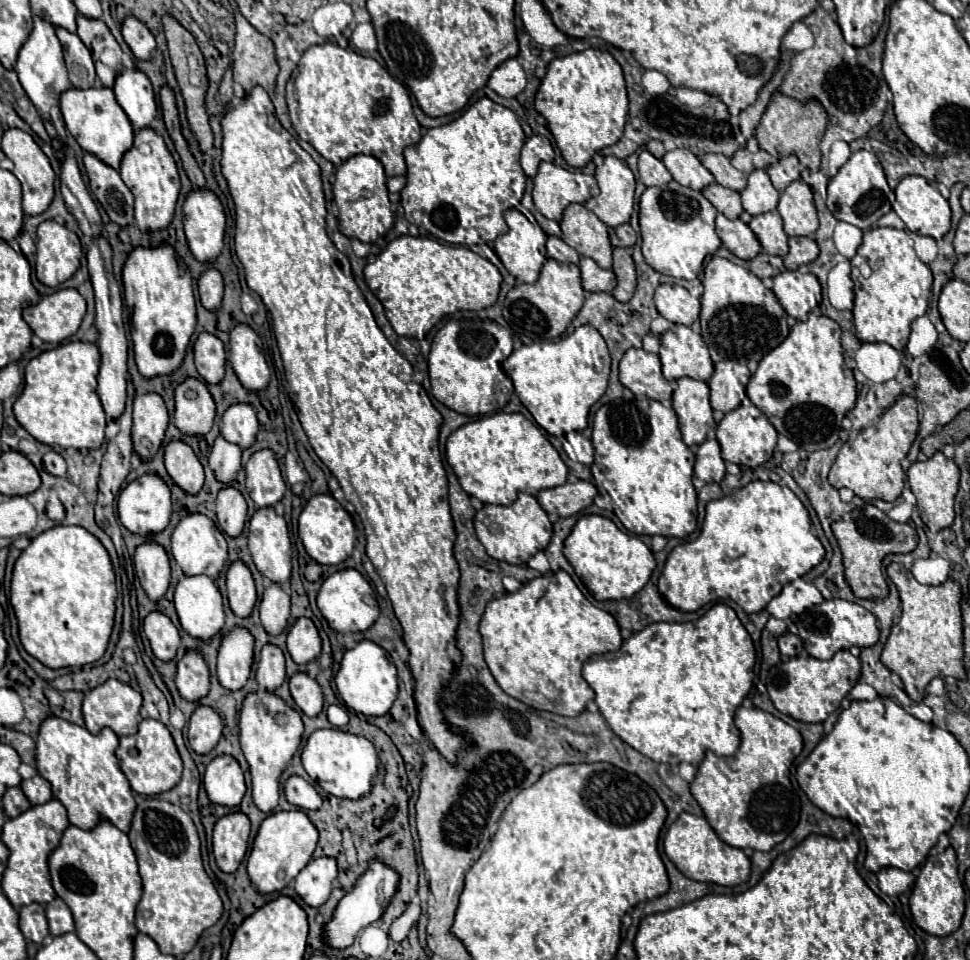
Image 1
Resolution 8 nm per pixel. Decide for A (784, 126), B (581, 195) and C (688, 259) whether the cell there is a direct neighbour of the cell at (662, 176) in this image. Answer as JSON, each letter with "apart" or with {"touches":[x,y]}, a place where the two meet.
{"A":"apart","B":"apart","C":{"touches":[660,185]}}

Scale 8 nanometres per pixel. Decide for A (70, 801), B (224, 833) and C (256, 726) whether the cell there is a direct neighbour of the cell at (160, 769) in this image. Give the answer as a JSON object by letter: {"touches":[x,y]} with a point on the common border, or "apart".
{"A":{"touches":[121,768]},"B":"apart","C":"apart"}

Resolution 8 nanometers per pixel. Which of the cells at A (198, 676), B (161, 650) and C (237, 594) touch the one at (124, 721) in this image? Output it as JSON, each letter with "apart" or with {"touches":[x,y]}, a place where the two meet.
{"A":"apart","B":"apart","C":"apart"}

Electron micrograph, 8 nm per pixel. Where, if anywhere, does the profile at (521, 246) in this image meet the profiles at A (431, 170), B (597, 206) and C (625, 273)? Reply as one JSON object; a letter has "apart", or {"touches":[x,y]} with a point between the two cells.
{"A":{"touches":[505,223]},"B":"apart","C":"apart"}

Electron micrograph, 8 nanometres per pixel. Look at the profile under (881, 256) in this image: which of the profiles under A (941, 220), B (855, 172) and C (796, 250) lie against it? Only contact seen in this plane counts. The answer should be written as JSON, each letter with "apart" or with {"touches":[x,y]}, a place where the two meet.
{"A":{"touches":[904,221]},"B":{"touches":[885,212]},"C":"apart"}

